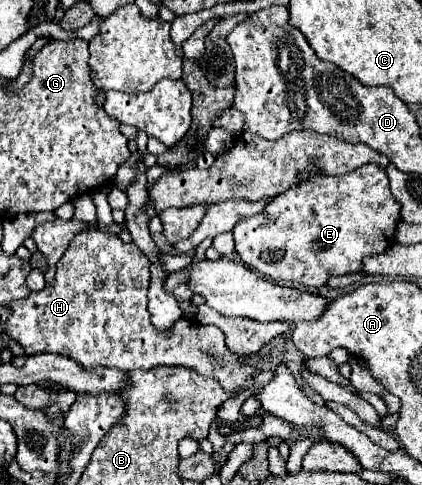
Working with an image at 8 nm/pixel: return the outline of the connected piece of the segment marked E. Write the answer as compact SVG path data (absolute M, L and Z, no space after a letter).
M371 163L347 175L311 177L275 197L259 215L233 229L241 263L273 281L323 287L333 275L355 273L363 255L383 253L395 243L399 203L391 197L389 177Z

